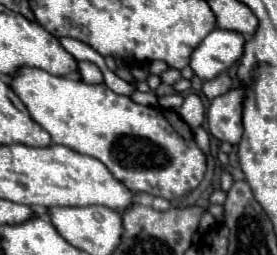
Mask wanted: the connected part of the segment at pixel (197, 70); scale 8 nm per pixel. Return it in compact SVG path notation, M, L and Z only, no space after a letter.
M214 28L190 54L190 68L202 80L214 80L236 64L244 50L244 38L238 32Z

